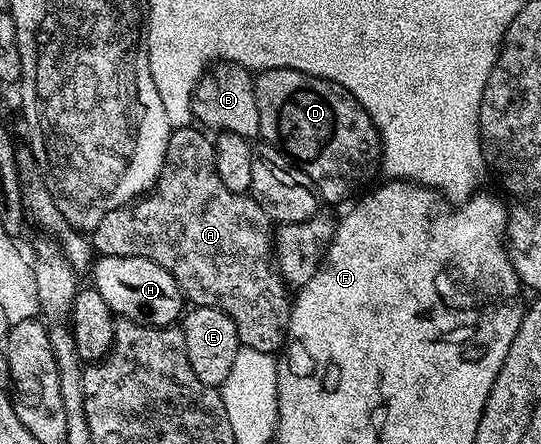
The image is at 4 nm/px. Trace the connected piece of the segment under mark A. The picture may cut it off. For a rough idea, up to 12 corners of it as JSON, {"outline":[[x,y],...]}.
{"outline":[[171,131],[154,187],[92,229],[143,256],[241,347],[281,353],[292,292],[272,221],[214,140]]}

